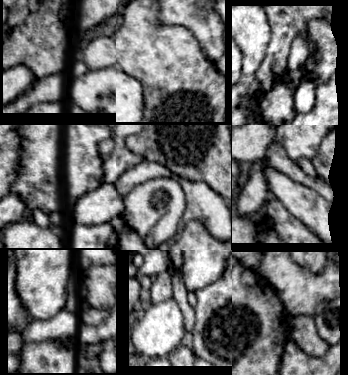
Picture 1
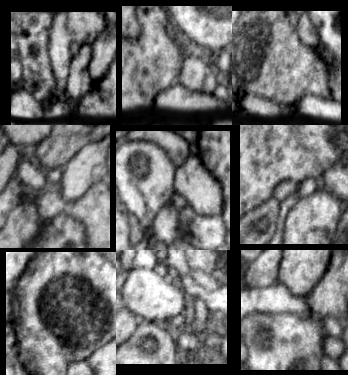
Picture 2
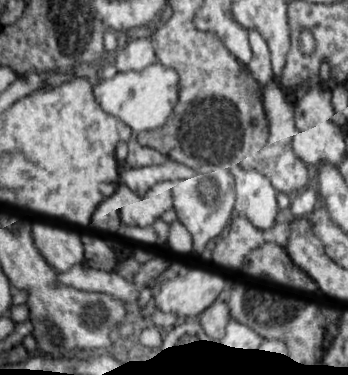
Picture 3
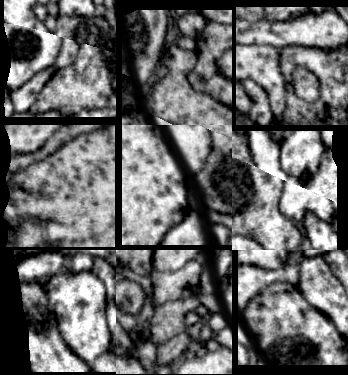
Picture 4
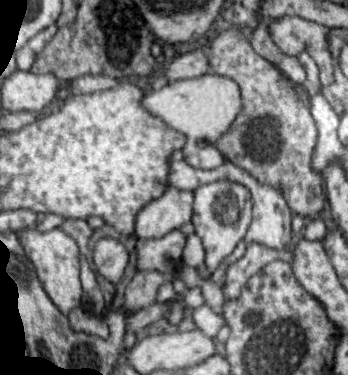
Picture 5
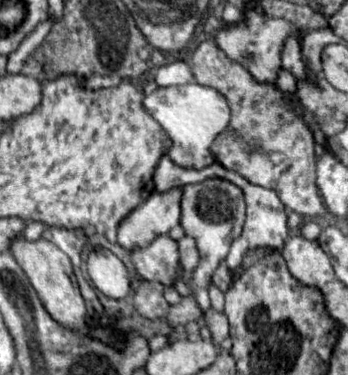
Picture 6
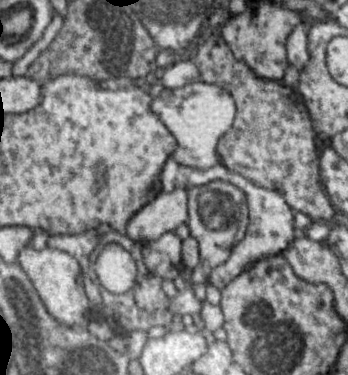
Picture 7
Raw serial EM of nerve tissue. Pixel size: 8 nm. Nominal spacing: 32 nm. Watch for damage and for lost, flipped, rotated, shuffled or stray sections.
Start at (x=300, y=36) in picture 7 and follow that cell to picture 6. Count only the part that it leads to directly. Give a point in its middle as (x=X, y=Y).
(x=292, y=61)

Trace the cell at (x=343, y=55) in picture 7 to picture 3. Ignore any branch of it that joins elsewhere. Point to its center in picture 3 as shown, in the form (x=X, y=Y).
(x=307, y=39)

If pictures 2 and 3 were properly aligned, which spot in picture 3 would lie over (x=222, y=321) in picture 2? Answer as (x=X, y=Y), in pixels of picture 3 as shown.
(x=120, y=311)

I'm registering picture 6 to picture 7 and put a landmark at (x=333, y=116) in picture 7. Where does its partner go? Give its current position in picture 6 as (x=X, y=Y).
(x=330, y=120)

